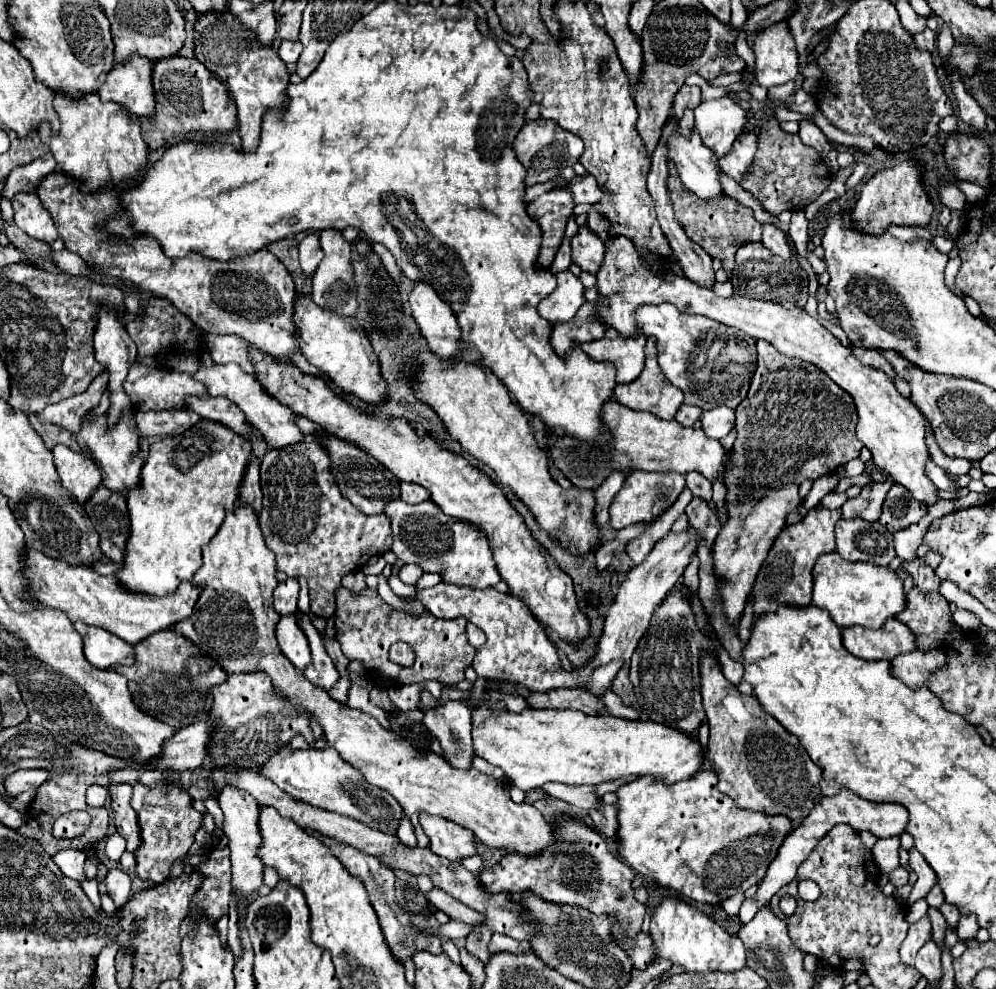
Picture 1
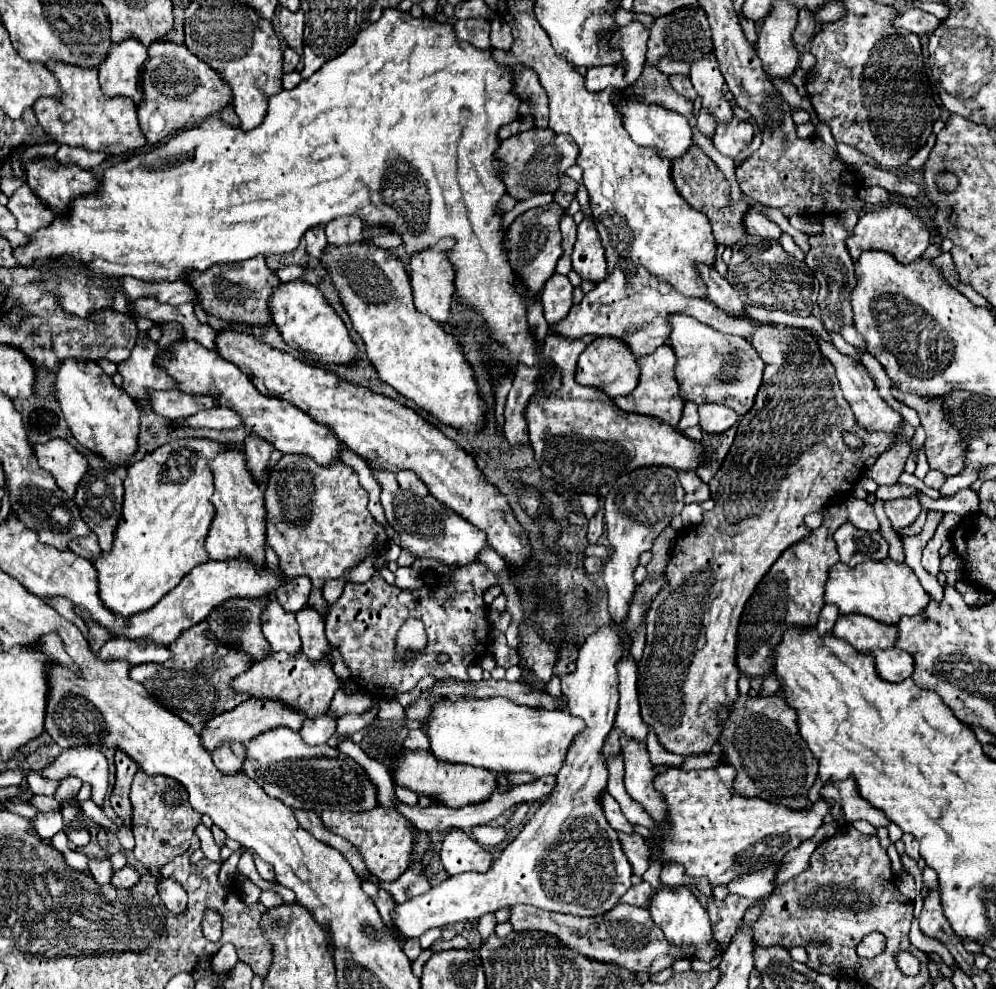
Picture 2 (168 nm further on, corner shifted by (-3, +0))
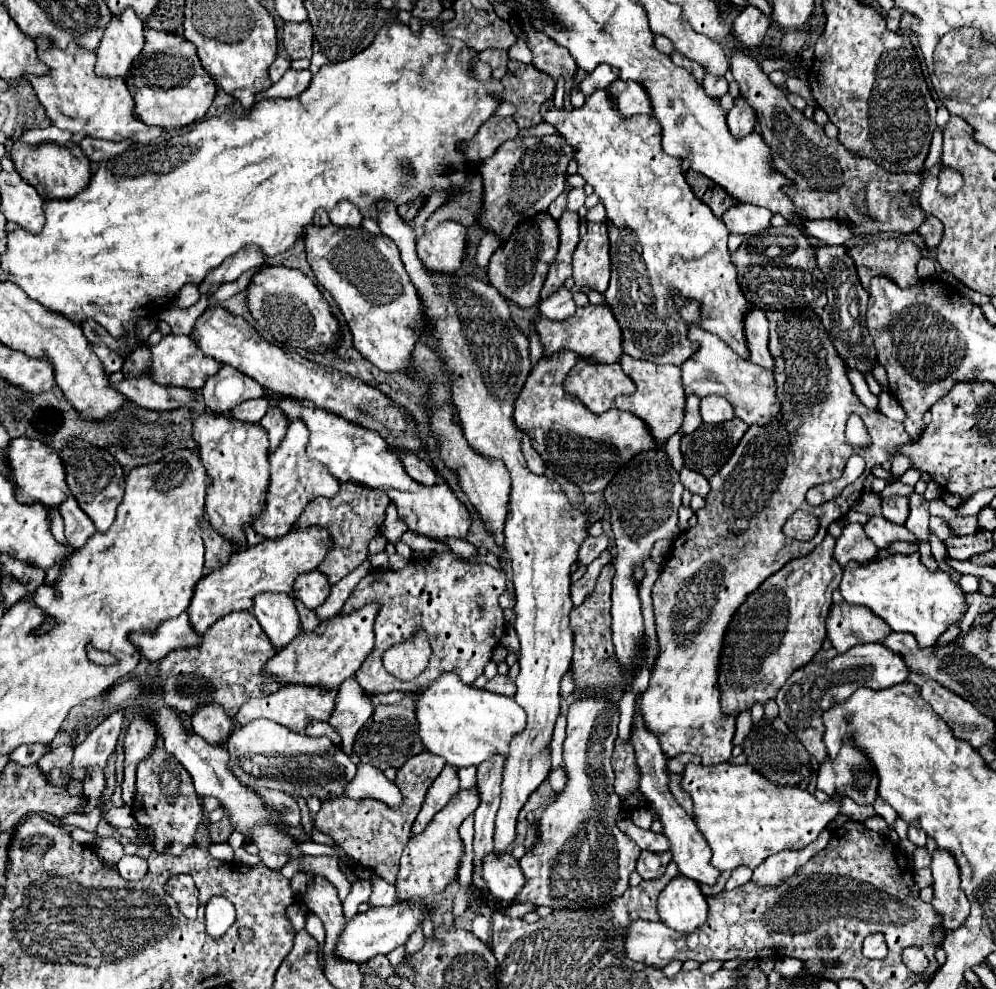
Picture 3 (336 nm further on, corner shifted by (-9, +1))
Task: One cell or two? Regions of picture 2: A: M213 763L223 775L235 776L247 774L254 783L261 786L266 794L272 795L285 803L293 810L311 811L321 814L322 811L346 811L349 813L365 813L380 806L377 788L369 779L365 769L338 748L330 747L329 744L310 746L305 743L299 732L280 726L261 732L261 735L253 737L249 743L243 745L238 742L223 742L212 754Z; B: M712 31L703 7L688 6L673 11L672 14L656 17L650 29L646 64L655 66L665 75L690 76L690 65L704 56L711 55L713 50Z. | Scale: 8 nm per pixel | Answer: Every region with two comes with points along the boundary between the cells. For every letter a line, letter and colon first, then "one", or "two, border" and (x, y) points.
A: two, border (246, 745), (245, 758), (241, 768), (245, 773)
B: two, border (689, 65), (682, 60), (665, 56), (655, 66)

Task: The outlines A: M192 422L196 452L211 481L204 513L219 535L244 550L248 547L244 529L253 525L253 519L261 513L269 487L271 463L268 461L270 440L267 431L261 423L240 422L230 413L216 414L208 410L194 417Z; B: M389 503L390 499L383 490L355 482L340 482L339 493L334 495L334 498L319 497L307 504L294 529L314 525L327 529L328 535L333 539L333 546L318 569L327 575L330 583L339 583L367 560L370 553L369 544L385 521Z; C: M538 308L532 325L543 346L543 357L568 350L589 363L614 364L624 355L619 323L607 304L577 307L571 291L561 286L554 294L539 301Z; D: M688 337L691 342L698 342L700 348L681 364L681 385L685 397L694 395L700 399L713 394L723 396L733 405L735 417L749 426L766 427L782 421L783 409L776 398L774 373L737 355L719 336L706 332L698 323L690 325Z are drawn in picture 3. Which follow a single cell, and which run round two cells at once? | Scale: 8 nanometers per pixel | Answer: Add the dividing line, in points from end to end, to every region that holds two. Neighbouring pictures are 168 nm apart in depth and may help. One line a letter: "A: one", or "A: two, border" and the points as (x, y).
A: one
B: one
C: two, border (578, 307), (569, 317), (561, 321), (555, 321), (538, 314)
D: one

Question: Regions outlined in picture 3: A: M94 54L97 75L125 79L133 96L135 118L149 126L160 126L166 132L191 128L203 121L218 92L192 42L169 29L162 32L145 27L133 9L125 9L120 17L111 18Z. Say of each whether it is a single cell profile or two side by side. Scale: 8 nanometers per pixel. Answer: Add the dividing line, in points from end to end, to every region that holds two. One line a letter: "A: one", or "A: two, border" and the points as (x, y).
A: two, border (145, 27), (143, 29), (144, 44), (142, 50), (131, 62), (129, 73), (125, 79)

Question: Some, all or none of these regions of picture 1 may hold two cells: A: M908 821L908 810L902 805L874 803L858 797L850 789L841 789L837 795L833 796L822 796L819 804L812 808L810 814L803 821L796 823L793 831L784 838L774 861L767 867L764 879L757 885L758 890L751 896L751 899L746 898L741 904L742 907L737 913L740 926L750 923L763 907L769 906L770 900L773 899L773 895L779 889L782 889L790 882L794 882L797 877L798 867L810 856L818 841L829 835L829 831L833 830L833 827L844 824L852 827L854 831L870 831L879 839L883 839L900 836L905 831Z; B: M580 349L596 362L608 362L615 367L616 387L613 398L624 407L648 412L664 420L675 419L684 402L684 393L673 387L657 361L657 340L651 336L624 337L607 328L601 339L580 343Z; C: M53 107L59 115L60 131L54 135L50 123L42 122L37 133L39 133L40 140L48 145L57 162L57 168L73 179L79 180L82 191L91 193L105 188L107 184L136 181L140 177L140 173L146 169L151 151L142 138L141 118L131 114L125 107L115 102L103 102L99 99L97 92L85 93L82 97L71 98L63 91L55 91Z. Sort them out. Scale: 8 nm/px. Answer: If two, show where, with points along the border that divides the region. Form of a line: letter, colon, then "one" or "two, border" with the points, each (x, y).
A: one
B: two, border (647, 336), (644, 344), (643, 368), (639, 375), (631, 382), (617, 384)
C: one

